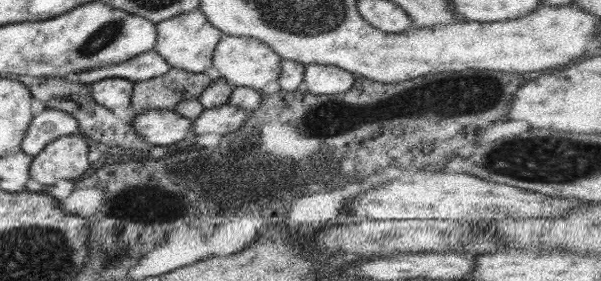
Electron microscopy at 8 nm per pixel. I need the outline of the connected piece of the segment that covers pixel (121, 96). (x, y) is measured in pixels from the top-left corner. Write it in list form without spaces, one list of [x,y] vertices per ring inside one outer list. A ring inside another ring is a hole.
[[[105,78],[93,83],[90,97],[104,108],[125,114],[130,112],[134,83],[125,78]]]

